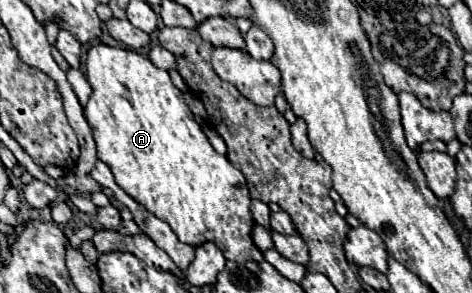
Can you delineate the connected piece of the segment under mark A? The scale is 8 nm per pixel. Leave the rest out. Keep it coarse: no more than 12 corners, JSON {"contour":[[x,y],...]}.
{"contour":[[92,44],[98,158],[180,242],[262,262],[250,192],[168,72]]}

